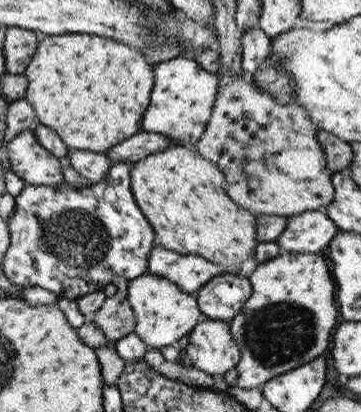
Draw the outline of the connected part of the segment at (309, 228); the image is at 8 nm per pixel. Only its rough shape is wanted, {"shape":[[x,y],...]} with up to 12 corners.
{"shape":[[323,211],[287,217],[274,241],[282,253],[317,253],[337,226]]}

